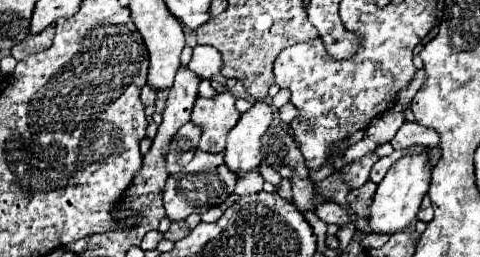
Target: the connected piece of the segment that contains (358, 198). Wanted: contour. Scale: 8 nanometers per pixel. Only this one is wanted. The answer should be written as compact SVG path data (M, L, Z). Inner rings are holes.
M371 179L359 187L359 189L351 189L349 195L347 195L347 201L349 201L349 207L359 215L359 217L367 217L367 209L371 205L371 197L375 193L375 187L377 183L373 183Z

